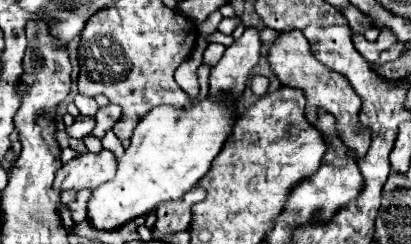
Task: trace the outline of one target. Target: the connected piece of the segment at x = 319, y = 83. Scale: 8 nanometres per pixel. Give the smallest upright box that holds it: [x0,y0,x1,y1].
[270,32,370,160]

